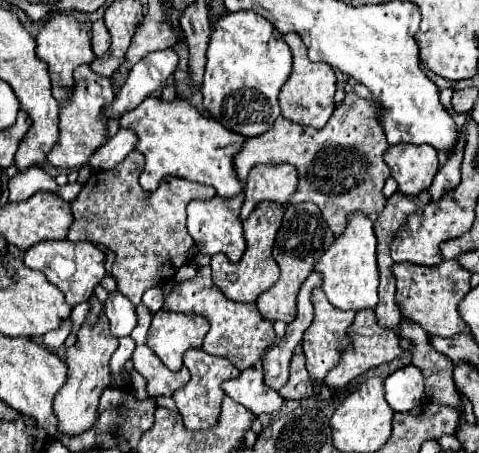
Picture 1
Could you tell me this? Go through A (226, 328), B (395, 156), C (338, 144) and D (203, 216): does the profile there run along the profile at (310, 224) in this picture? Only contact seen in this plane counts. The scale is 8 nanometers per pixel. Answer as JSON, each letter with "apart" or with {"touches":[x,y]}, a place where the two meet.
{"A":{"touches":[261,314]},"B":"apart","C":{"touches":[318,209]},"D":"apart"}

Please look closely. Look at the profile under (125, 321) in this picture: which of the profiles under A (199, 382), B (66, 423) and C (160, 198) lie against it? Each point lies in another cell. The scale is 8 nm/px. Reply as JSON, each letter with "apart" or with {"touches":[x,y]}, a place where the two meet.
{"A":"apart","B":{"touches":[108,322]},"C":{"touches":[127,297]}}

